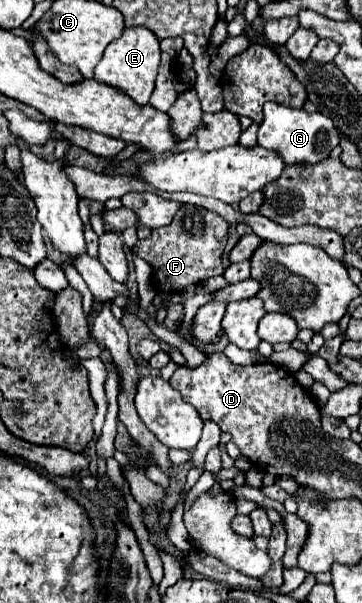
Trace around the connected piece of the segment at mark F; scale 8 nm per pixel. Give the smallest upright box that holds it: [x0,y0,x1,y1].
[133,205,229,293]

